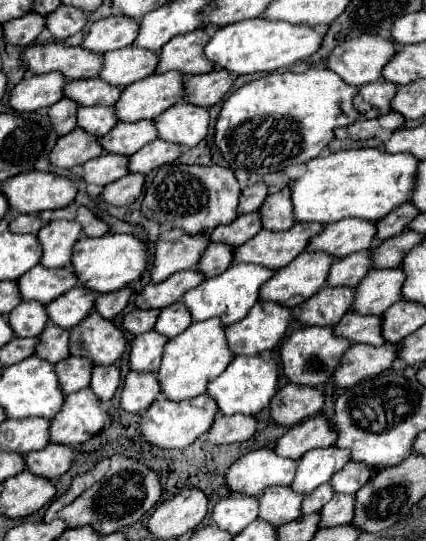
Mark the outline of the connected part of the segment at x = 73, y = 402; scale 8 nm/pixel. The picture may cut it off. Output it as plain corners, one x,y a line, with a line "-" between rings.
84,388
66,396
62,410
50,422
50,442
78,446
108,426
108,412
90,388

